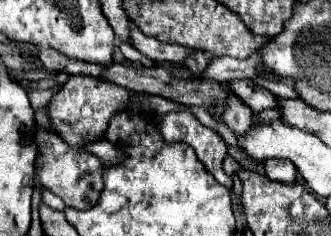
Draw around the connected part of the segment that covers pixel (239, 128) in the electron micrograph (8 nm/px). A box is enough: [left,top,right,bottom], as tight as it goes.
[223,91,251,136]

